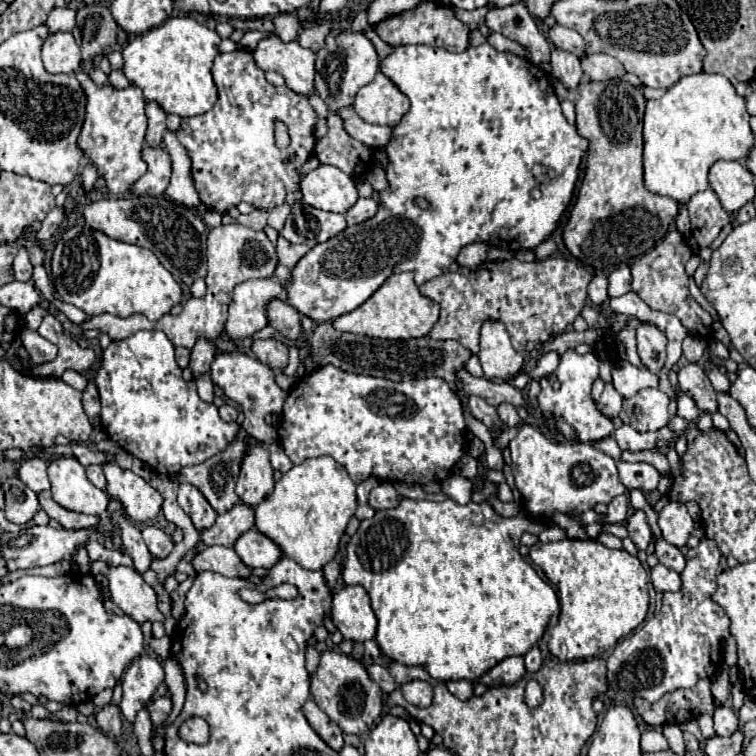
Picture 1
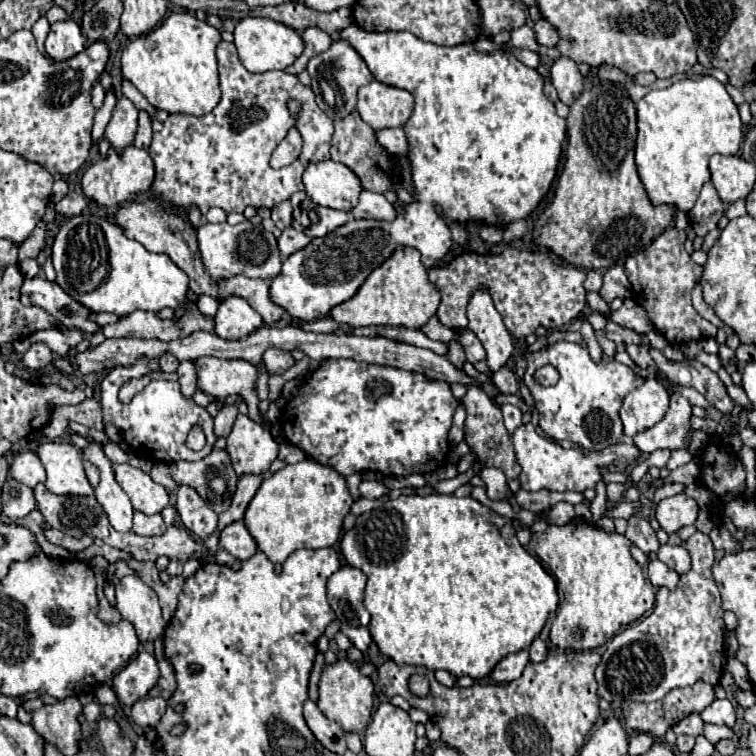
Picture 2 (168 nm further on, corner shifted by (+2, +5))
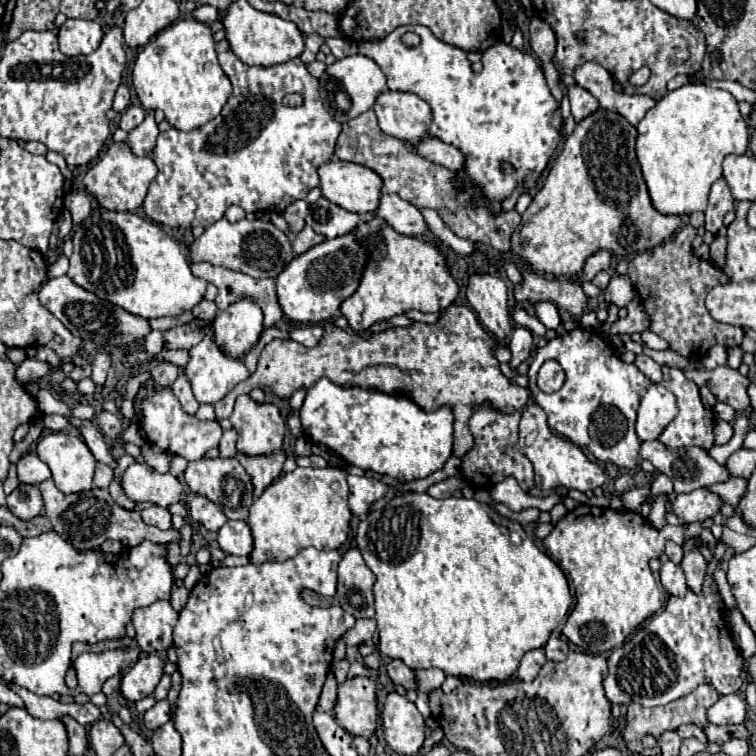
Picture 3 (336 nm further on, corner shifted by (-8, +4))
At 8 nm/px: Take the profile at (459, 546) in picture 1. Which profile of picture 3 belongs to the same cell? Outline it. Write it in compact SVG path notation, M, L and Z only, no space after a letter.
M404 493L388 501L382 509L370 511L358 525L356 545L368 569L376 575L374 597L376 597L376 621L378 621L378 635L380 635L378 651L390 659L404 661L410 669L438 667L452 677L466 677L474 681L508 681L516 673L518 663L526 651L544 647L548 637L556 629L558 621L567 617L570 605L573 604L573 597L570 595L568 581L562 569L532 543L532 537L524 535L522 545L518 547L510 543L510 533L512 533L510 525L512 525L510 519L498 515L490 505L478 503L474 499L464 499L464 497L434 499L428 493Z

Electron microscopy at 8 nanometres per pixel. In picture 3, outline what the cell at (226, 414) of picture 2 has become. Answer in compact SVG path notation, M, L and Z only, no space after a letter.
M234 429L224 431L220 445L218 445L218 451L220 451L220 457L234 457L236 455L236 433L234 433Z

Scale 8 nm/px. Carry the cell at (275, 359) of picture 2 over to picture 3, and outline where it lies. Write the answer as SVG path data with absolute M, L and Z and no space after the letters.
M454 303L450 307L446 307L442 311L440 319L432 325L414 321L408 327L392 327L392 329L380 331L368 339L354 335L354 333L346 333L340 327L328 327L324 333L324 339L314 349L308 349L308 347L304 347L296 341L290 341L290 339L274 339L260 353L258 369L246 381L238 383L222 401L218 401L214 405L216 421L228 419L236 397L242 393L250 393L254 387L268 387L276 397L290 399L296 389L308 389L318 379L328 377L330 381L334 381L340 387L362 387L362 389L374 389L374 391L382 391L382 393L406 395L424 411L434 411L434 409L440 409L442 405L450 405L452 413L454 413L454 455L464 457L474 447L472 433L468 431L468 419L472 417L472 413L478 407L488 403L496 411L514 413L514 411L522 411L530 399L528 389L514 385L510 379L506 379L500 373L500 363L494 357L496 347L498 347L498 341L494 337L490 337L490 333L480 325L474 311L468 305L454 305Z

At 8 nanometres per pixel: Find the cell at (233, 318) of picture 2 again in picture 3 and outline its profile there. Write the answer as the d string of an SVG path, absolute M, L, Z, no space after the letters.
M242 299L220 311L214 319L214 341L230 357L246 355L264 331L262 309L250 299Z

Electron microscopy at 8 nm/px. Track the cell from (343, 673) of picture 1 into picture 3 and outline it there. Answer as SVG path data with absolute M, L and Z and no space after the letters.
M354 677L350 681L344 681L338 687L338 701L336 701L336 719L338 723L354 737L366 737L370 739L376 731L376 719L378 719L378 705L376 705L376 683L368 677Z

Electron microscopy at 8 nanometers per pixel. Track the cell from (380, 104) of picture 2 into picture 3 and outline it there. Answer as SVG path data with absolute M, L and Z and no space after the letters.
M386 91L378 97L374 111L378 115L380 129L386 135L410 141L412 145L430 137L430 105L414 93Z

